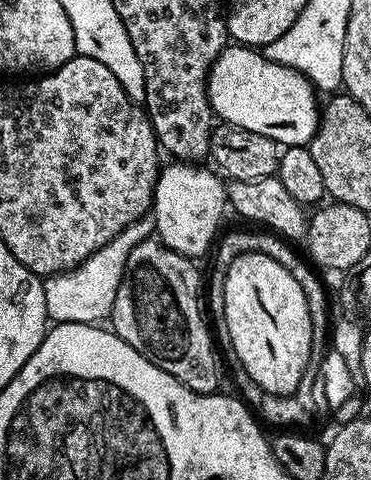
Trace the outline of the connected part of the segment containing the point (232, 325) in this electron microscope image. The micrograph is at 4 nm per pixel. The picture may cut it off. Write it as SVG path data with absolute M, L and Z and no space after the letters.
M248 252L231 266L225 275L225 332L229 335L228 347L239 358L243 370L259 382L261 392L270 392L276 396L290 396L299 386L303 378L303 370L307 370L313 355L313 327L311 314L307 306L307 298L303 294L303 286L291 278L289 269L272 260L267 254Z

